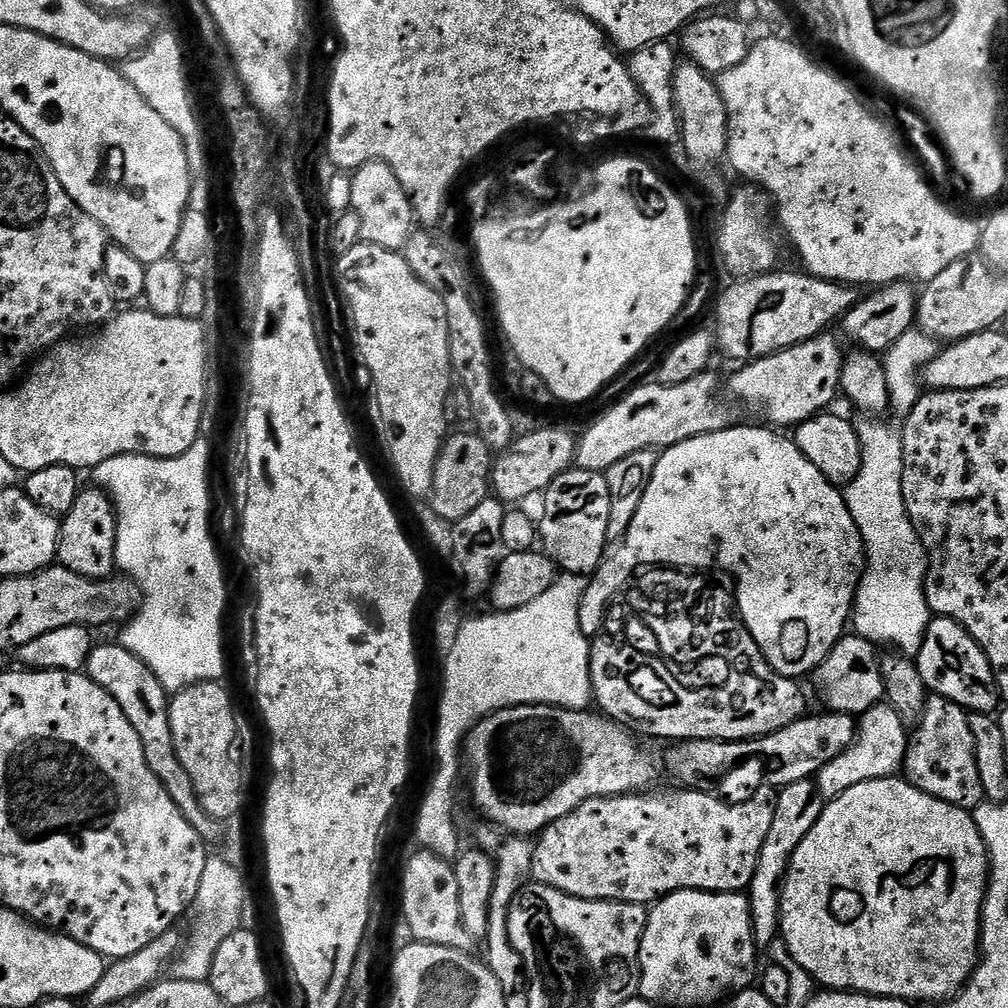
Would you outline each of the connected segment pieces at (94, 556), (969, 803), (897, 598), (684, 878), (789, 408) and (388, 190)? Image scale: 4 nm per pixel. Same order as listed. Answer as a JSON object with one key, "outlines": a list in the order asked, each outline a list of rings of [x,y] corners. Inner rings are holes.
{"outlines":[[[[85,487],[74,506],[62,517],[56,551],[59,567],[91,580],[107,580],[117,571],[116,510],[107,492]]],[[[929,695],[920,723],[915,725],[908,742],[908,753],[904,756],[903,775],[909,784],[942,802],[950,802],[959,808],[974,810],[985,803],[982,778],[978,778],[978,758],[974,758],[974,734],[970,734],[969,713],[962,706],[946,698]]],[[[860,418],[855,421],[858,442],[862,446],[862,470],[858,470],[858,478],[854,478],[854,482],[843,489],[844,501],[863,538],[865,552],[864,574],[853,604],[852,628],[858,636],[872,643],[892,644],[888,646],[895,646],[903,655],[914,658],[921,650],[925,631],[932,619],[927,595],[928,555],[920,536],[914,530],[906,502],[902,498],[904,441],[897,429],[895,432],[884,422],[880,418]]],[[[771,786],[763,787],[758,789],[749,800],[742,801],[741,804],[716,804],[714,797],[700,792],[704,790],[684,790],[688,792],[656,792],[657,790],[652,790],[647,794],[599,796],[593,800],[587,800],[582,802],[582,806],[578,806],[573,812],[566,814],[566,818],[558,818],[552,825],[539,833],[534,844],[531,879],[538,884],[549,884],[551,888],[562,890],[574,898],[613,900],[623,904],[643,904],[645,906],[651,906],[657,900],[663,900],[671,892],[744,892],[754,878],[762,842],[766,842],[766,833],[770,831],[770,822],[774,822],[777,789]]],[[[829,334],[815,336],[813,340],[802,342],[793,348],[787,348],[781,352],[775,352],[769,356],[764,356],[760,360],[754,360],[745,363],[732,376],[732,381],[727,381],[726,388],[733,392],[744,404],[749,404],[756,412],[761,412],[765,416],[767,423],[772,426],[779,426],[781,429],[791,429],[797,424],[806,422],[812,416],[815,416],[827,409],[828,404],[840,392],[840,375],[844,365],[845,353],[840,352],[836,345],[836,340]]],[[[372,160],[369,164],[355,169],[351,177],[353,188],[351,211],[360,223],[359,239],[365,244],[400,252],[412,237],[414,213],[412,199],[406,194],[402,182],[398,182],[398,174],[394,174],[394,170],[390,170],[390,166],[386,166],[382,161]]]]}

